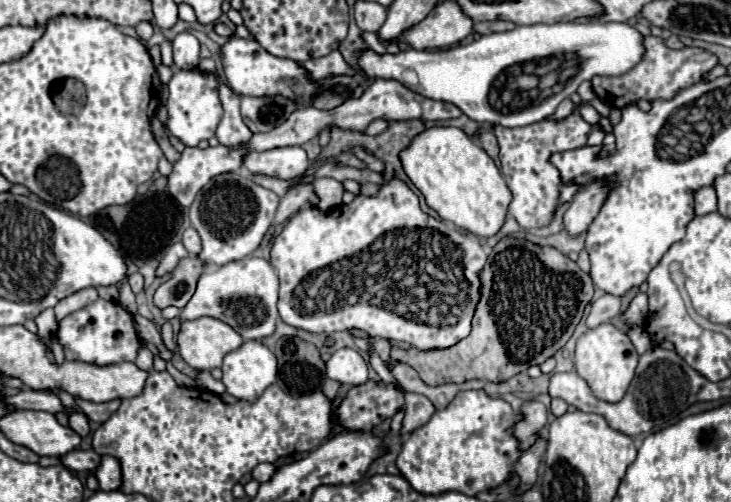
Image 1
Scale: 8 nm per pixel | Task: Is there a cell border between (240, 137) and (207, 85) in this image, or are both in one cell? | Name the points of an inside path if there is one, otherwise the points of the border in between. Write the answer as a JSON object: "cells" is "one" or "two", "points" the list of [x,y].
{"cells":"two","points":[[215,136],[216,129],[218,128],[218,125],[220,124],[220,119],[223,115],[223,107],[219,98],[219,83]]}

